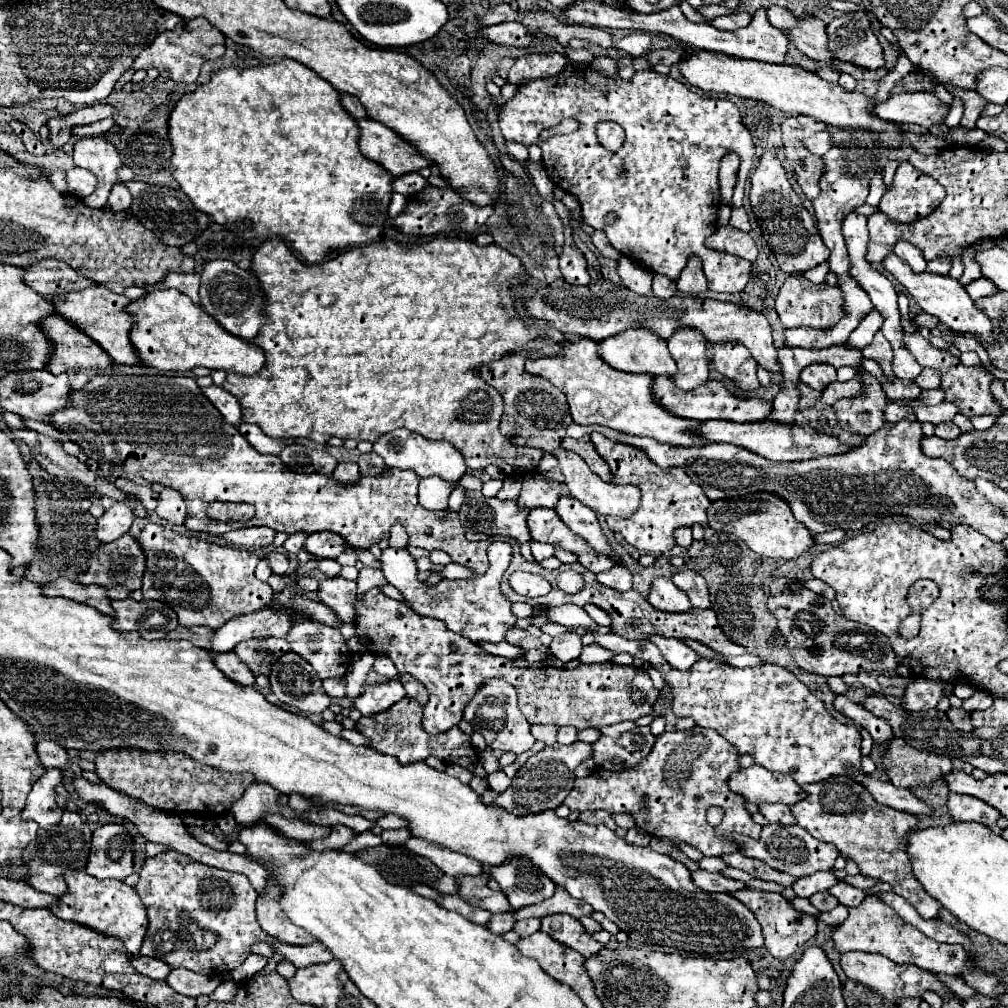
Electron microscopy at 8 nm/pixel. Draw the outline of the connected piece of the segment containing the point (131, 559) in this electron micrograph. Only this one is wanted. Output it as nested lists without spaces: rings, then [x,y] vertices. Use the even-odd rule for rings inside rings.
[[[123,535],[117,541],[99,545],[97,551],[87,561],[87,569],[75,577],[77,583],[81,585],[99,585],[107,589],[109,599],[127,599],[135,589],[141,589],[141,577],[145,571],[145,561],[143,561],[143,551],[131,535]]]

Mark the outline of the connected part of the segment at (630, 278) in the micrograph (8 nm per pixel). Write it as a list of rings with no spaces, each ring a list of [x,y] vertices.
[[[621,257],[617,259],[617,273],[623,281],[625,287],[633,289],[637,295],[651,295],[651,271],[647,271],[645,267],[639,267],[639,263],[635,263],[629,257]]]

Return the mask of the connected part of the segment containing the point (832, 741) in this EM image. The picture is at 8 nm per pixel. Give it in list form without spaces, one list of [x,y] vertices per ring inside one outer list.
[[[609,633],[595,635],[595,643],[615,655],[629,653],[631,657],[657,669],[671,687],[671,707],[675,717],[691,717],[695,725],[715,729],[737,749],[739,755],[749,753],[755,759],[755,765],[791,775],[799,785],[825,781],[833,775],[847,775],[861,783],[881,805],[901,809],[911,815],[931,813],[931,809],[909,789],[899,789],[891,781],[881,781],[861,771],[859,731],[853,725],[833,719],[823,701],[817,699],[791,671],[767,663],[733,669],[709,659],[699,659],[691,669],[679,671],[663,659],[659,647],[651,641],[627,641]]]

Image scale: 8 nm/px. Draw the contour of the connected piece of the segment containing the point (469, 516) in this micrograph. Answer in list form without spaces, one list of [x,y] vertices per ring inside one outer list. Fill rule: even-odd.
[[[465,491],[459,519],[467,539],[479,541],[493,535],[503,535],[519,543],[529,541],[531,537],[527,535],[527,511],[519,511],[515,503],[517,501],[483,497],[481,491]]]

